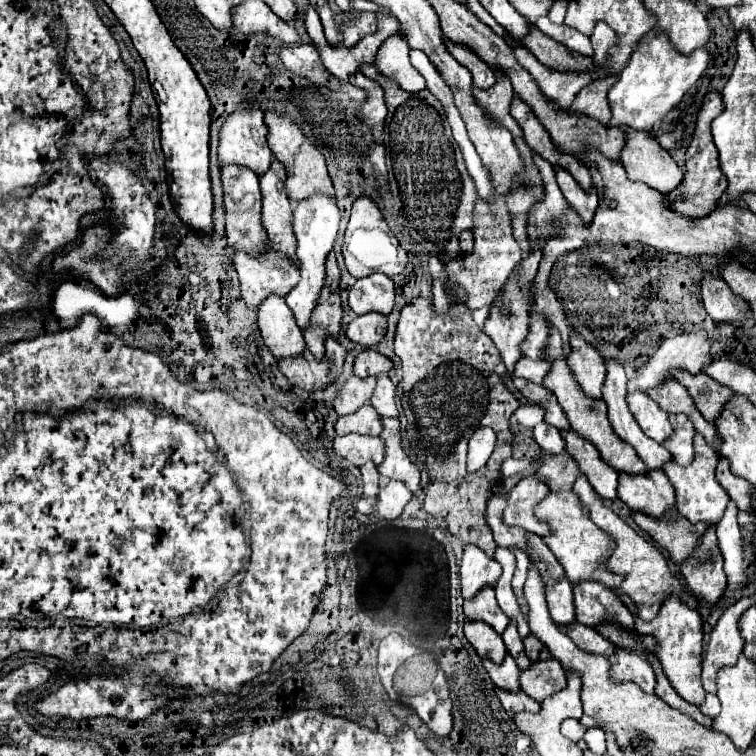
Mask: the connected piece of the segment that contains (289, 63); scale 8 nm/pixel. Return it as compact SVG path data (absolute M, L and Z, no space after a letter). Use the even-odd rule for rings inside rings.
M298 44L294 48L280 48L278 58L282 60L282 64L296 76L308 78L314 84L332 88L332 90L342 90L348 92L356 102L362 102L362 98L366 98L364 90L354 88L350 82L340 82L338 78L334 78L320 62L318 52L312 44Z

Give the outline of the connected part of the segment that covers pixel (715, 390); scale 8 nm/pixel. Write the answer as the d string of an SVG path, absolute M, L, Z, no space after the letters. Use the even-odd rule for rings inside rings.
M678 370L678 374L674 374L674 378L688 390L696 408L702 412L702 416L714 424L716 424L718 416L722 414L722 408L726 406L726 402L734 396L734 392L728 386L718 384L704 372L686 374L686 370Z

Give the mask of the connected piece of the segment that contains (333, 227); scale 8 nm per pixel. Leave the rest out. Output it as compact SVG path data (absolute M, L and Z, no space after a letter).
M314 192L310 198L298 200L292 204L292 216L294 216L292 228L296 234L296 258L298 258L298 270L300 270L300 282L286 294L286 302L290 310L294 310L296 324L302 328L310 320L310 310L314 310L314 302L318 300L318 290L322 290L324 260L330 254L338 234L340 210L328 194Z

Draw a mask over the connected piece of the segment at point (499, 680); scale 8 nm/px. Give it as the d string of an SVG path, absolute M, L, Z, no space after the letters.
M510 654L506 656L506 660L502 664L494 664L490 660L484 660L484 668L498 688L508 690L512 694L520 692L520 668L516 666L514 658L510 658Z

